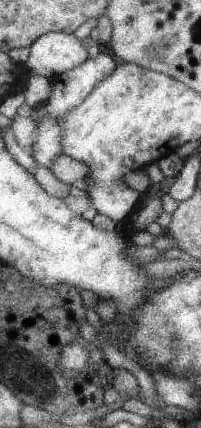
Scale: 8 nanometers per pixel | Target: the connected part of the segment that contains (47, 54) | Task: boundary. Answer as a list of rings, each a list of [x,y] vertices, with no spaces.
[[[48,31],[39,36],[29,48],[27,60],[23,62],[28,76],[40,75],[55,79],[87,59],[80,39],[72,33]]]

